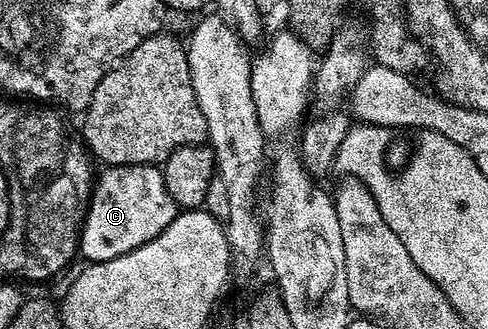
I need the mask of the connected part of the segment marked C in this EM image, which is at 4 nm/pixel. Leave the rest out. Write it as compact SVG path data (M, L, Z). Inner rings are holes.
M112 165L101 171L103 173L98 173L93 182L85 218L80 226L80 253L90 263L116 259L120 255L131 253L133 249L139 249L141 245L160 235L160 231L172 224L180 212L177 202L165 186L163 170L158 165Z

